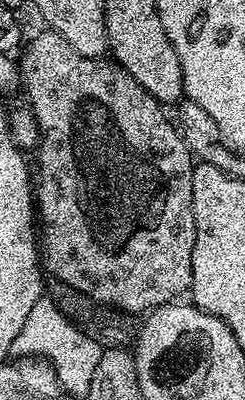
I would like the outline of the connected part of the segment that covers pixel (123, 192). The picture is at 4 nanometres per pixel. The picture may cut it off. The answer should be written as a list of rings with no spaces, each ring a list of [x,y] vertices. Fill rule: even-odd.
[[[53,32],[45,33],[36,35],[31,42],[29,39],[21,51],[22,58],[20,57],[20,82],[24,90],[26,86],[34,118],[38,121],[38,130],[42,133],[38,170],[36,166],[36,218],[40,223],[40,254],[44,259],[45,269],[49,273],[51,270],[57,281],[84,292],[92,300],[113,306],[115,310],[131,316],[138,316],[138,313],[141,315],[181,299],[181,294],[185,295],[192,284],[192,248],[196,240],[196,224],[192,212],[192,172],[196,162],[186,147],[186,141],[179,134],[177,125],[171,119],[170,122],[166,119],[166,114],[162,111],[165,110],[163,103],[140,88],[140,84],[136,84],[136,80],[132,80],[121,66],[102,58],[80,56],[80,52],[76,52],[76,48],[68,44],[68,40]]]

